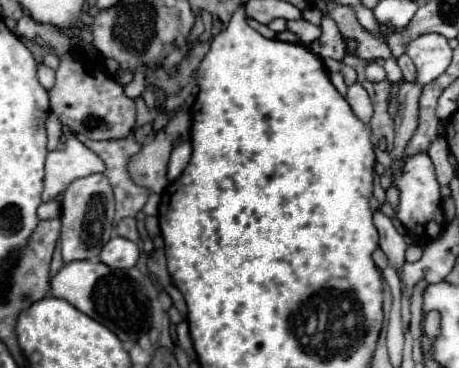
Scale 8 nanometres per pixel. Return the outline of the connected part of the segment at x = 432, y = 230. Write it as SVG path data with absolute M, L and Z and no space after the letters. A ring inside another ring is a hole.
M415 154L405 160L403 174L397 180L397 188L401 192L397 218L409 230L409 234L413 234L415 238L421 238L423 242L427 238L437 238L443 230L443 210L441 210L439 184L435 180L435 168L427 154Z

